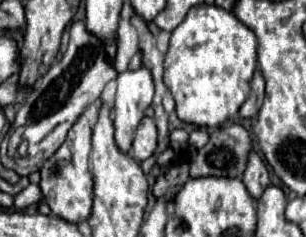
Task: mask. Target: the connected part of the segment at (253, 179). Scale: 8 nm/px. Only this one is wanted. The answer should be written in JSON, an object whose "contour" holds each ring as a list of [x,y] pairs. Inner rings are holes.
{"contour":[[[251,152],[249,156],[249,164],[247,170],[243,174],[243,184],[247,186],[247,192],[251,194],[253,200],[259,200],[259,196],[265,192],[265,188],[271,184],[269,182],[269,172],[265,168],[265,164],[261,162],[261,158],[257,156],[257,152]]]}

